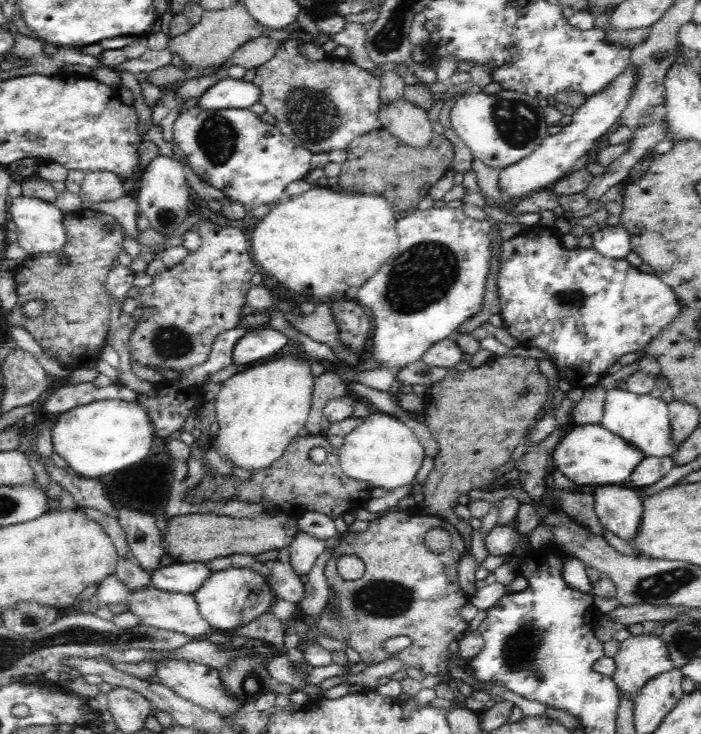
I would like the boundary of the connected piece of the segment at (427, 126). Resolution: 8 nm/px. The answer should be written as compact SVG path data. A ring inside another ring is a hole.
M390 99L384 101L375 112L375 116L379 118L379 123L389 131L393 136L396 136L400 141L414 148L426 148L432 141L433 132L432 123L427 117L427 109L422 108L405 99Z

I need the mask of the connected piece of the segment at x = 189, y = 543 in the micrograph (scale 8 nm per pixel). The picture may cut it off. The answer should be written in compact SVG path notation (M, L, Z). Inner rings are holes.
M281 512L277 516L261 515L253 518L231 518L210 514L174 516L162 525L165 554L176 562L207 562L212 558L232 554L258 555L280 550L292 544L299 528L297 519Z

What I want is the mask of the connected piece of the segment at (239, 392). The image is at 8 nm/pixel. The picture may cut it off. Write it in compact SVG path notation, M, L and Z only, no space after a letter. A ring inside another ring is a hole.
M302 353L284 354L238 370L221 383L215 398L220 432L214 444L222 458L254 471L272 466L285 453L290 441L306 427L315 385L311 363Z

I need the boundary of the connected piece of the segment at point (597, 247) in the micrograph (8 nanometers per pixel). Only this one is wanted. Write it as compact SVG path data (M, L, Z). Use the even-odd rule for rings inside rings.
M622 226L595 227L590 235L593 249L603 257L625 259L630 254L630 234Z

